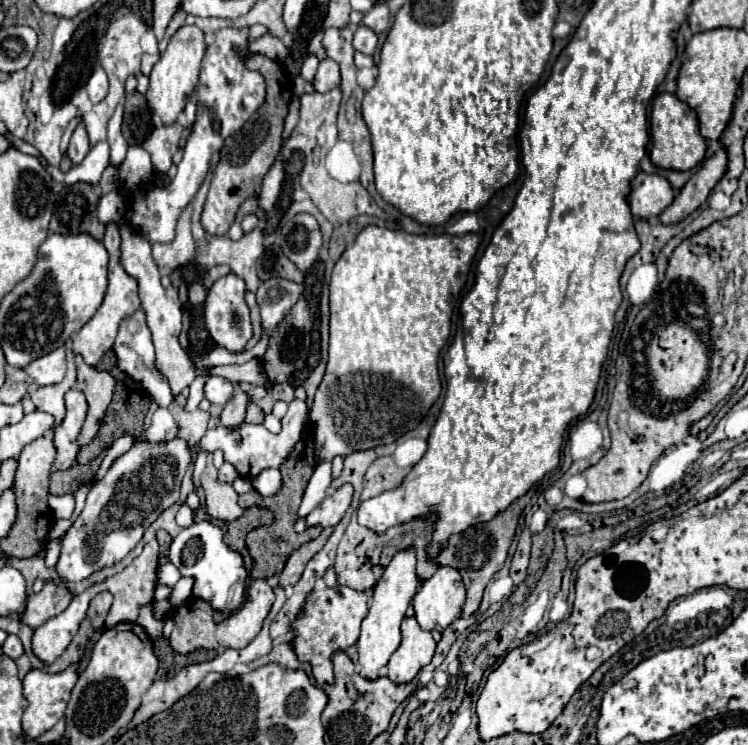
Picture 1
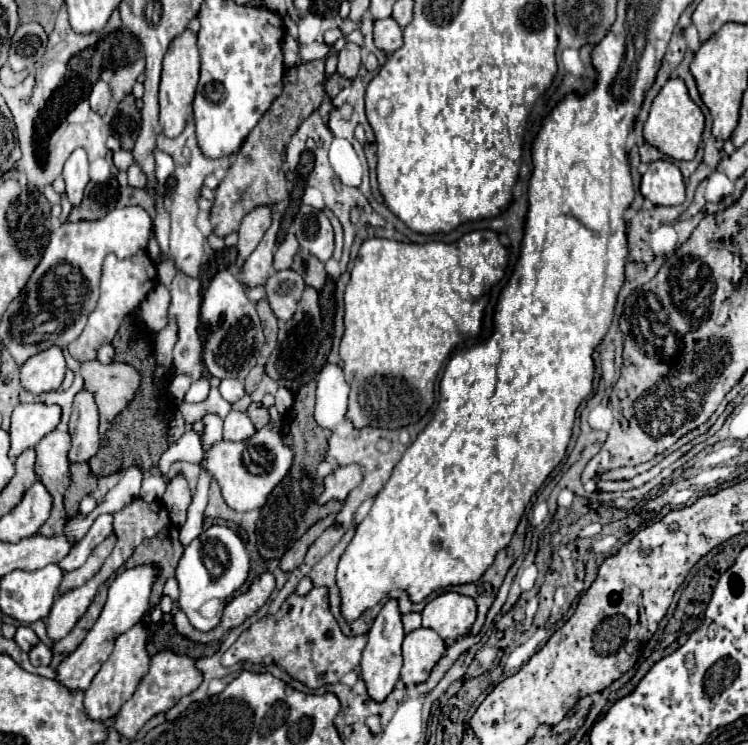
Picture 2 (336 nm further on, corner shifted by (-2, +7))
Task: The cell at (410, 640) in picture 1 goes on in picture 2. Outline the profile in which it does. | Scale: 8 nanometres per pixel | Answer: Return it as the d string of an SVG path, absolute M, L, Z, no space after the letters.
M416 629L404 637L402 653L404 653L404 667L400 679L404 685L418 685L430 677L430 671L444 655L446 645L436 631L430 629Z

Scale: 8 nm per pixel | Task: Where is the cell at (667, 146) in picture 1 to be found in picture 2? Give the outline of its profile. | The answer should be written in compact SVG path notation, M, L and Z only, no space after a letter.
M678 77L668 79L652 101L648 121L644 123L644 139L672 159L694 159L696 149L702 141L702 131L704 131L704 115L700 107L690 99L684 81Z

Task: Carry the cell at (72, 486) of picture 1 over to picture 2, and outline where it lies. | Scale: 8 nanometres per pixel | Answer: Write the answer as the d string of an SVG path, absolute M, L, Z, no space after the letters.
M72 463L70 473L72 473L72 485L64 495L64 507L68 517L74 517L78 513L82 497L90 495L96 489L96 475L92 475L88 463Z

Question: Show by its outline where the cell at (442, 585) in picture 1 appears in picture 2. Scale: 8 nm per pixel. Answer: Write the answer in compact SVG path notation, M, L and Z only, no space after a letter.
M448 591L432 599L422 611L422 627L434 629L446 643L470 633L476 619L476 603L472 597Z

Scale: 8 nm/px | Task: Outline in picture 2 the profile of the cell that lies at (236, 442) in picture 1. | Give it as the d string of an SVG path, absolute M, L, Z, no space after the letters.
M230 411L224 419L224 441L246 441L256 433L250 417L240 411Z

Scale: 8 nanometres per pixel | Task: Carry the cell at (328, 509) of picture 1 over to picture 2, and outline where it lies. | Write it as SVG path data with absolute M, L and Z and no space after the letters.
M346 465L346 467L336 467L326 479L326 487L324 493L320 495L318 503L326 503L330 499L338 499L344 501L348 497L348 493L358 487L358 483L362 481L362 467L360 465Z

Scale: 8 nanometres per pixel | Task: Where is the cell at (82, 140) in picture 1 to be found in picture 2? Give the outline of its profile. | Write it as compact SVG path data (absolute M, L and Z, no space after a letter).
M76 149L70 159L64 165L64 183L66 183L66 197L72 203L72 207L78 207L78 203L82 201L82 193L86 183L90 181L88 177L88 159L86 159L86 151L84 149Z

